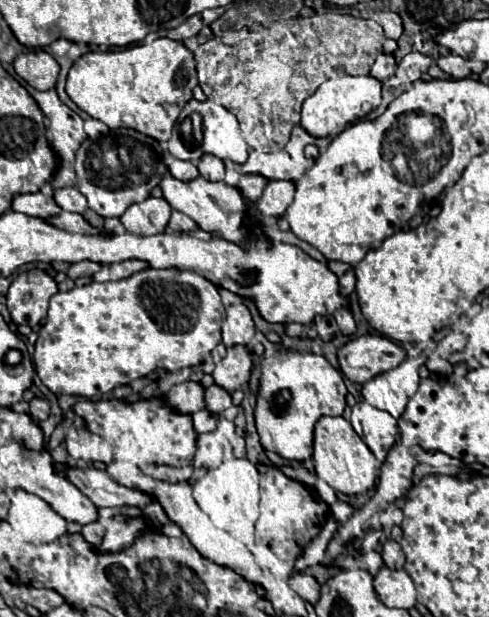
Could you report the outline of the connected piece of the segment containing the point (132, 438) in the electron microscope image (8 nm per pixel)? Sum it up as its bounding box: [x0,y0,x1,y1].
[73,397,195,469]

